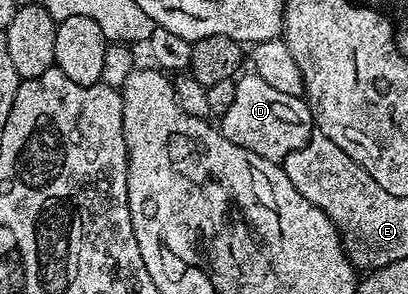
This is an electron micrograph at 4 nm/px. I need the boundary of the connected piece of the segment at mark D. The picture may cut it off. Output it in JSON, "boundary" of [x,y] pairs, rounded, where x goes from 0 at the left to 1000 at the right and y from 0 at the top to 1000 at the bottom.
{"boundary":[[[620,238],[586,255],[578,272],[578,333],[569,361],[539,398],[539,446],[559,483],[578,497],[603,503],[618,524],[637,524],[637,537],[657,537],[674,551],[689,551],[701,541],[716,510],[735,510],[760,480],[765,452],[772,446],[770,391],[760,384],[757,350],[740,327],[718,327],[716,320],[694,320],[691,310],[657,293],[647,265],[637,265]]]}

